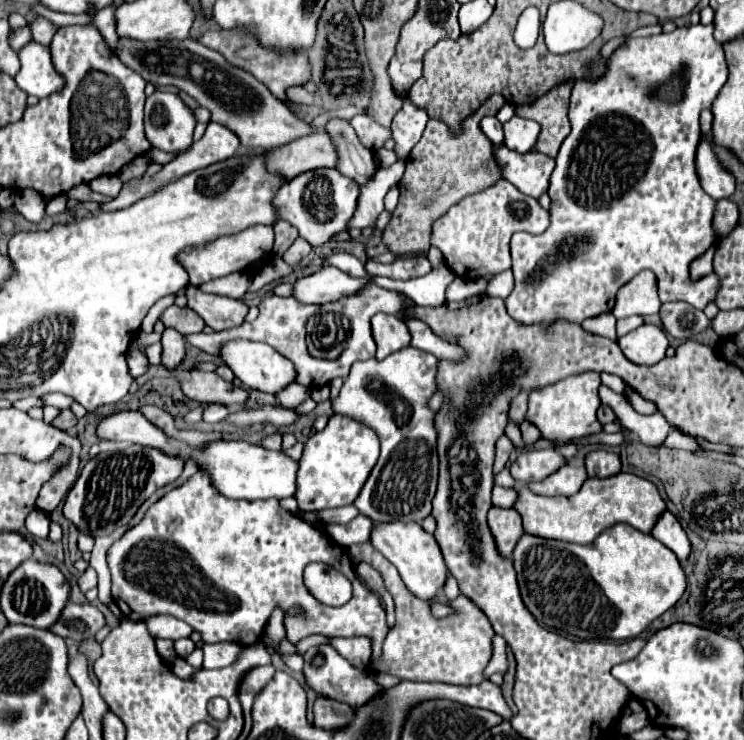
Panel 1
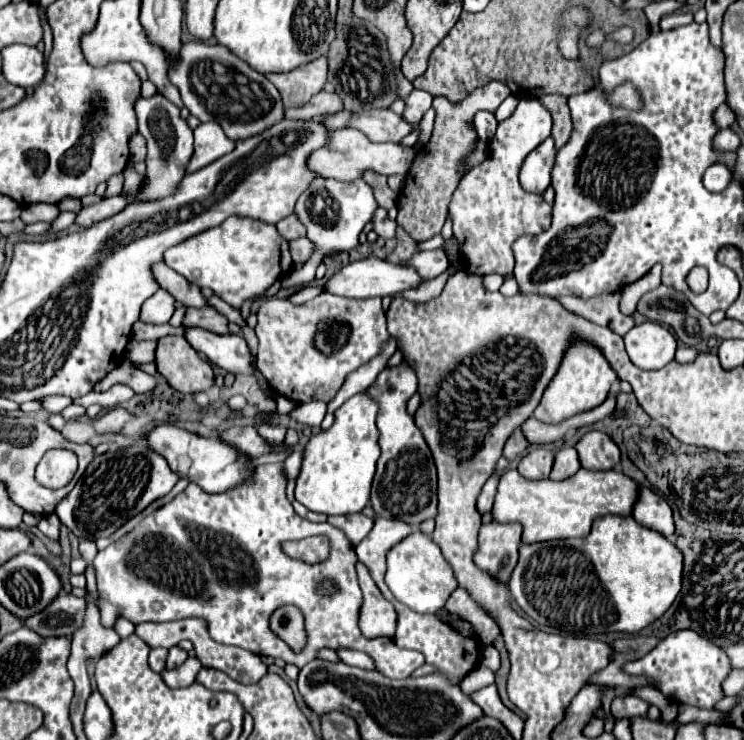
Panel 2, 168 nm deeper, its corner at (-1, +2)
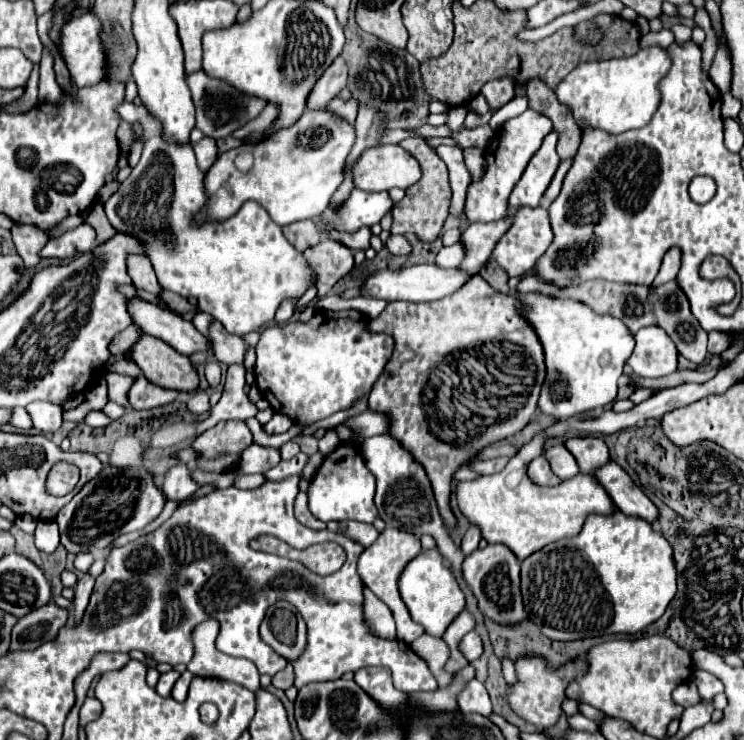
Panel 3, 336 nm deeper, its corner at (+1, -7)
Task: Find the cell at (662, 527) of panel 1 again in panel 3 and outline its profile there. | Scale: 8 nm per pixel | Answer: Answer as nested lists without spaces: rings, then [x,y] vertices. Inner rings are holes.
[[[613,460],[607,462],[603,468],[595,470],[595,478],[605,486],[607,494],[625,516],[637,516],[641,520],[647,520],[649,524],[655,524],[659,520],[657,506],[643,494],[639,486],[633,484],[629,474]]]

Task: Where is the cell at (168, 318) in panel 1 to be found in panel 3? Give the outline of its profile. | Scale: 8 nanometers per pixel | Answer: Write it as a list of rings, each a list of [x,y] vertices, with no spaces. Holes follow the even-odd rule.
[[[211,320],[209,338],[211,338],[211,344],[213,344],[213,354],[219,362],[223,362],[227,366],[243,362],[247,344],[243,342],[241,336],[227,334],[227,330],[223,330],[223,326],[219,326],[219,322]]]

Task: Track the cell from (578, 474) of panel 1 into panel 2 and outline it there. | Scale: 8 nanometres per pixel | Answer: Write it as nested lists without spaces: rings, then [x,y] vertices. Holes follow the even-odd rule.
[[[561,447],[555,453],[555,465],[551,471],[551,479],[567,479],[571,475],[575,475],[581,469],[579,459],[577,459],[577,451],[575,447]]]

